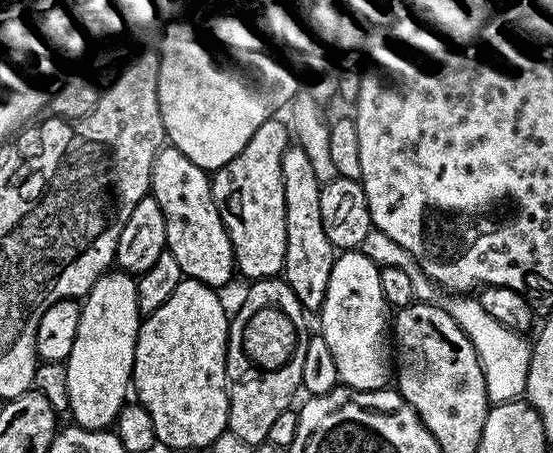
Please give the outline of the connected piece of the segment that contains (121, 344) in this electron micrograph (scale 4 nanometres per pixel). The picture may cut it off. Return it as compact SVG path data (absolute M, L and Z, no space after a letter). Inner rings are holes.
M116 268L99 276L80 303L78 331L75 332L71 352L64 360L67 372L67 396L69 397L68 413L73 414L72 421L84 430L107 430L116 423L121 410L127 405L131 394L133 365L137 333L141 331L143 315L137 303L137 278Z

